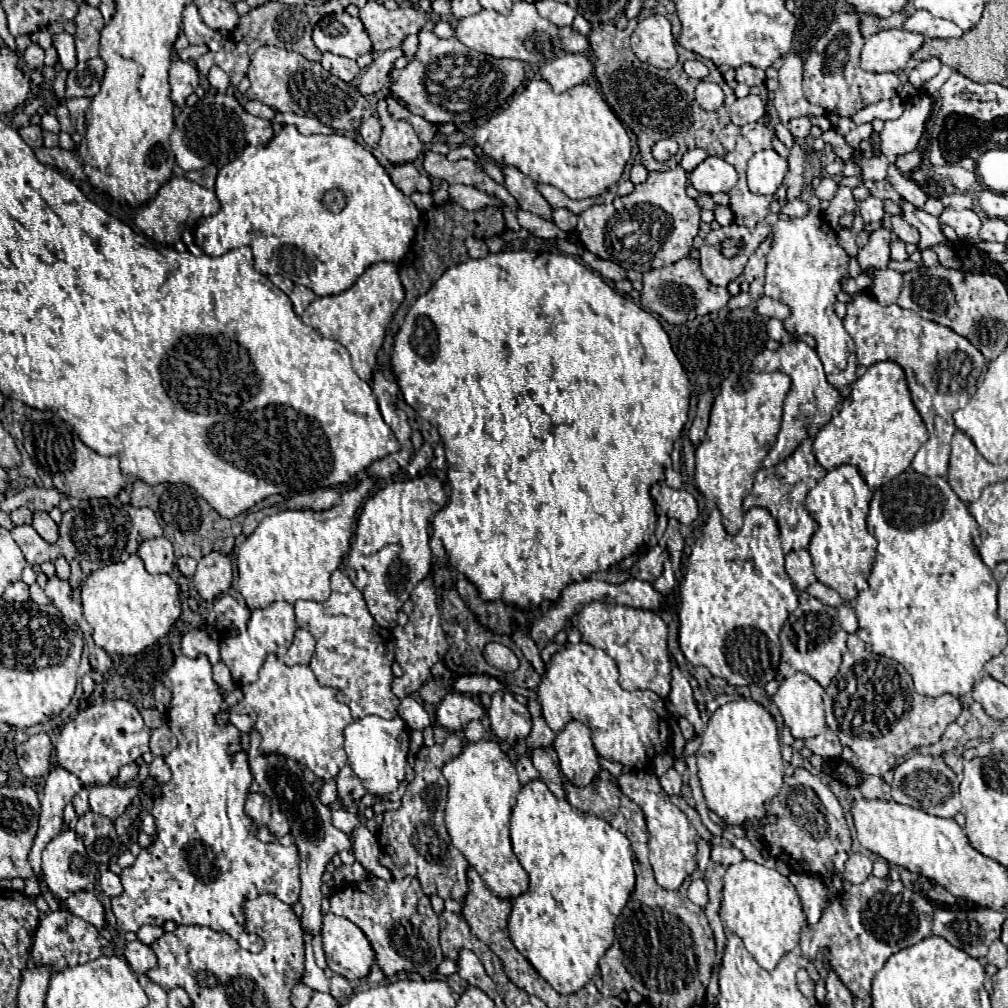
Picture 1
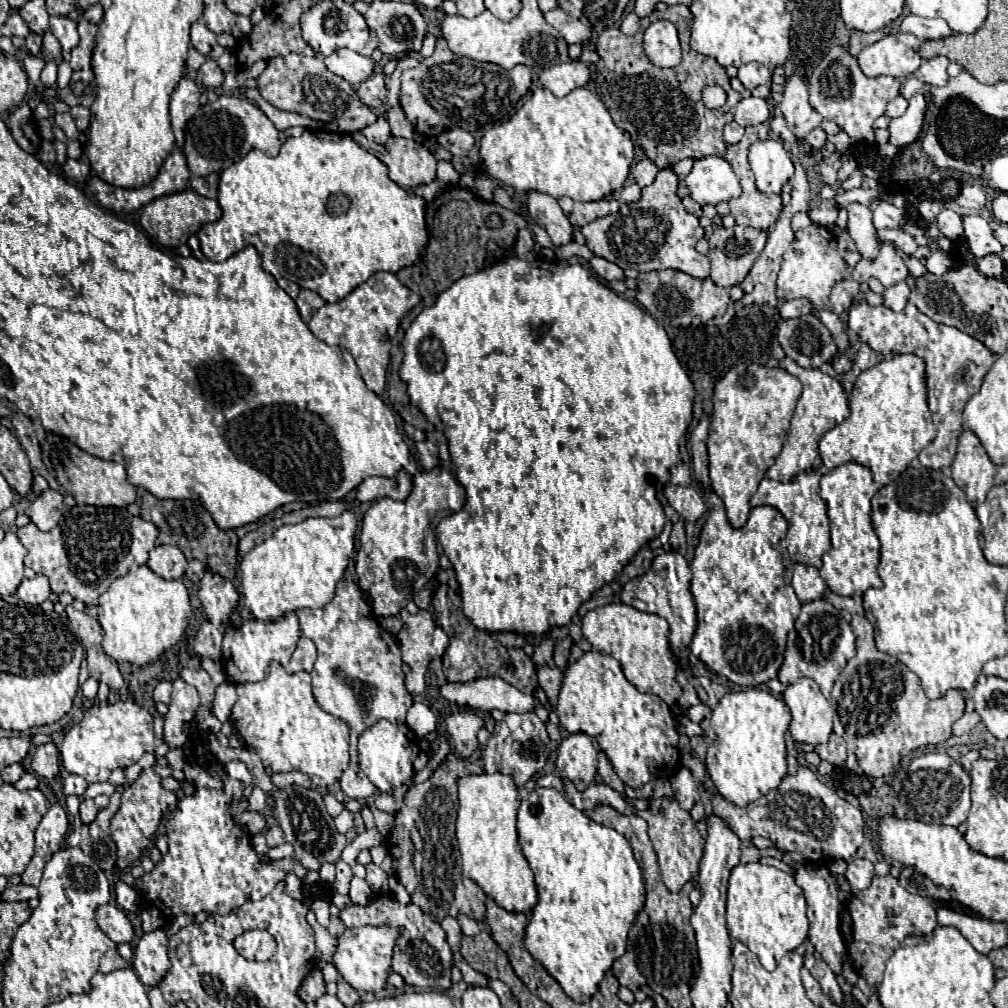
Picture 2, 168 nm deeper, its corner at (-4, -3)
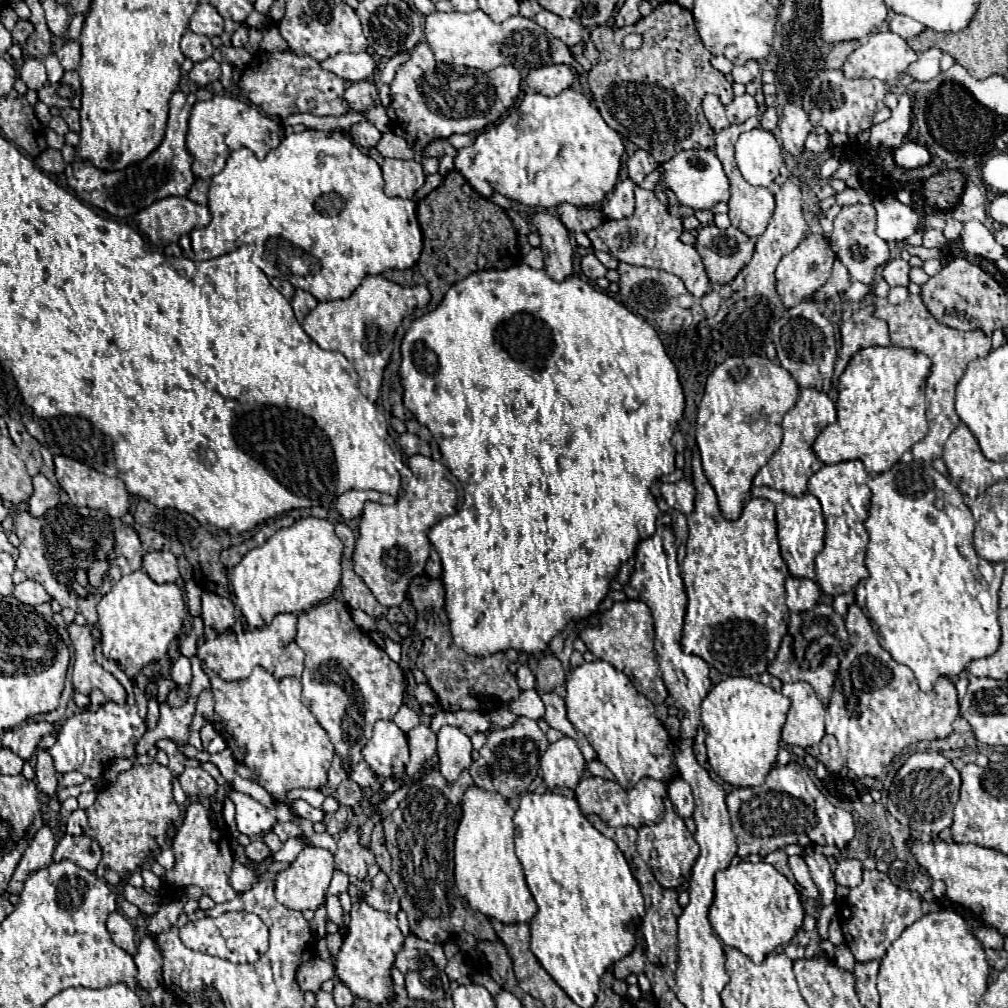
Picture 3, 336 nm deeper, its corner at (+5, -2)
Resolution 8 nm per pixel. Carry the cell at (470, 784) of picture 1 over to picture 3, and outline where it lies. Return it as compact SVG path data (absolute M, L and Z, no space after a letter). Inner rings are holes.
M467 787L461 801L461 821L455 833L455 883L469 905L501 923L529 923L537 903L525 883L521 861L513 845L513 809L497 791Z

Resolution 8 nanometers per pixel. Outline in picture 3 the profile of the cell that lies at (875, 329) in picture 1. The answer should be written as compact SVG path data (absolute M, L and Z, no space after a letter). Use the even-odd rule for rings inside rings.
M909 293L909 297L899 303L899 305L879 305L875 307L873 315L877 319L883 319L889 325L889 337L891 343L897 347L909 347L915 351L925 353L931 359L931 373L927 377L927 389L925 389L925 399L927 399L927 421L929 421L929 433L925 439L915 443L913 447L913 457L925 463L931 463L935 459L941 459L943 455L943 445L951 431L955 429L949 415L955 413L955 387L961 381L965 367L973 359L981 359L989 353L991 349L991 339L983 335L983 331L957 331L951 327L945 327L935 321L933 315L923 307L919 295Z

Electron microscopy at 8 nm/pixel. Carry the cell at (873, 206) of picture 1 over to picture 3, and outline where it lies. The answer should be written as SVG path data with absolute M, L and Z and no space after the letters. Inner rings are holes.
M895 197L875 199L873 207L877 211L875 231L885 241L905 241L919 227L919 215Z

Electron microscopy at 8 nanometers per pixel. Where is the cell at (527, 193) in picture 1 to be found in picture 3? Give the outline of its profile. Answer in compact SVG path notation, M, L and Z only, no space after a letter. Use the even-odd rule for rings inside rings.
M535 213L531 217L537 233L541 235L541 249L545 253L545 271L555 279L563 281L573 269L573 247L569 243L569 231L561 219L551 213Z

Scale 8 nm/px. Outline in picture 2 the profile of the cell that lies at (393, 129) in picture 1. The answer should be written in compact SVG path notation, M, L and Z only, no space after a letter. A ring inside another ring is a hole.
M392 136L386 148L388 152L382 156L382 162L398 186L416 188L436 180L436 158L422 144Z

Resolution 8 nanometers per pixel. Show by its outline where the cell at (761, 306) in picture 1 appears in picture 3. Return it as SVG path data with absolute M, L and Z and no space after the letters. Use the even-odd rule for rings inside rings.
M901 257L891 259L881 267L881 277L893 287L893 285L907 285L909 283L909 263Z

